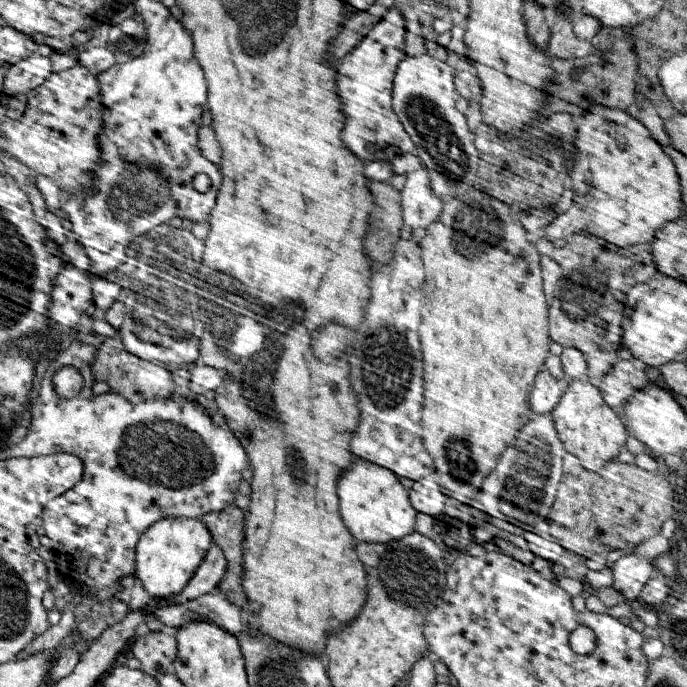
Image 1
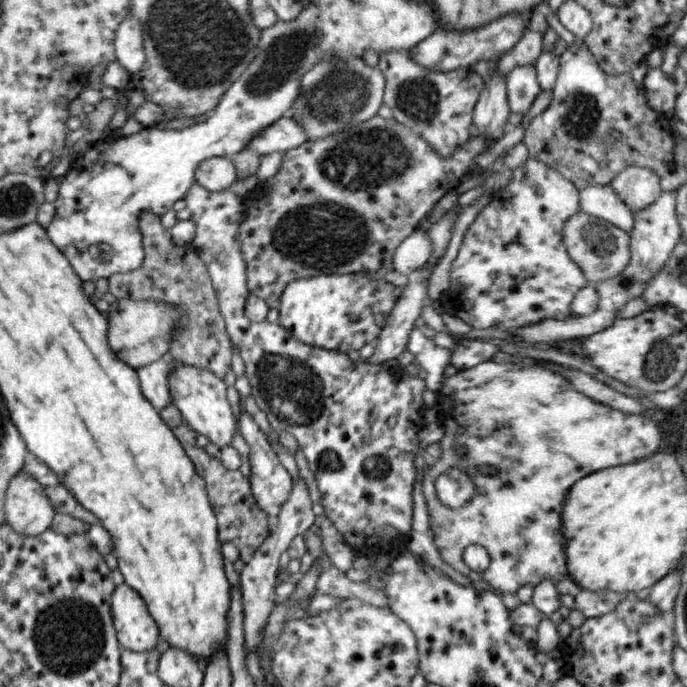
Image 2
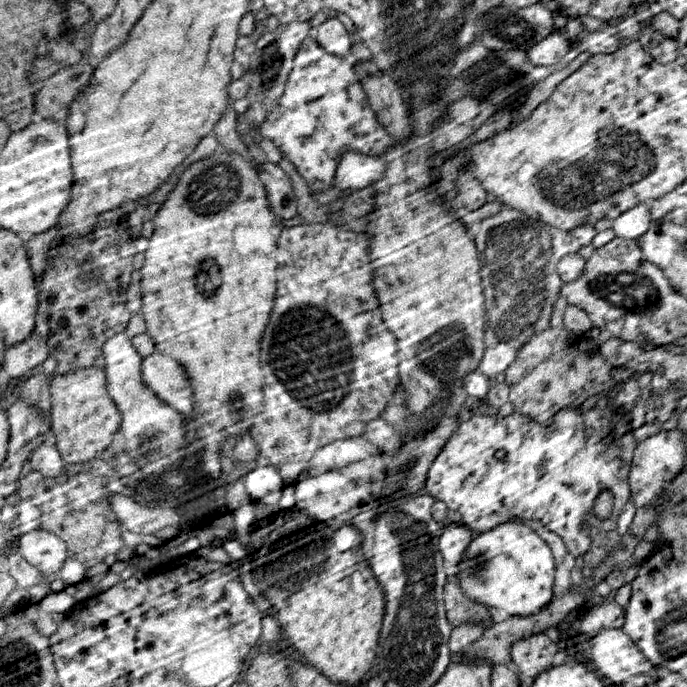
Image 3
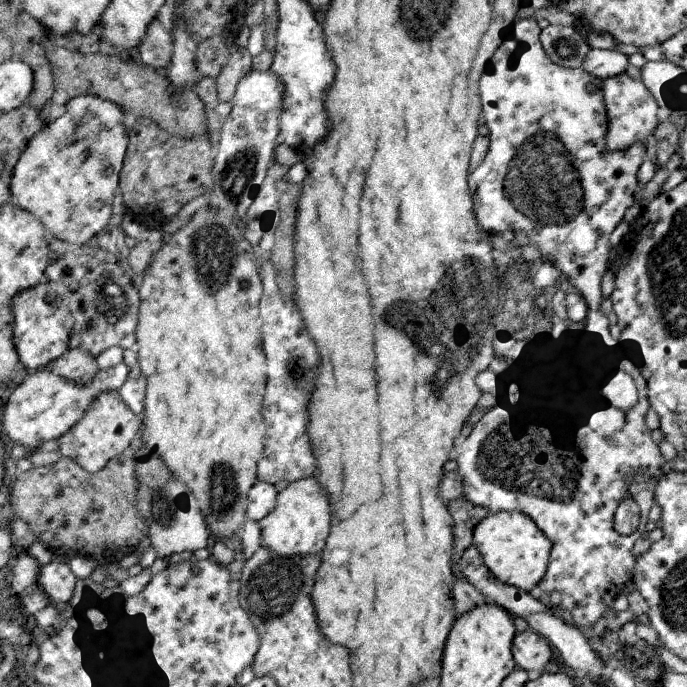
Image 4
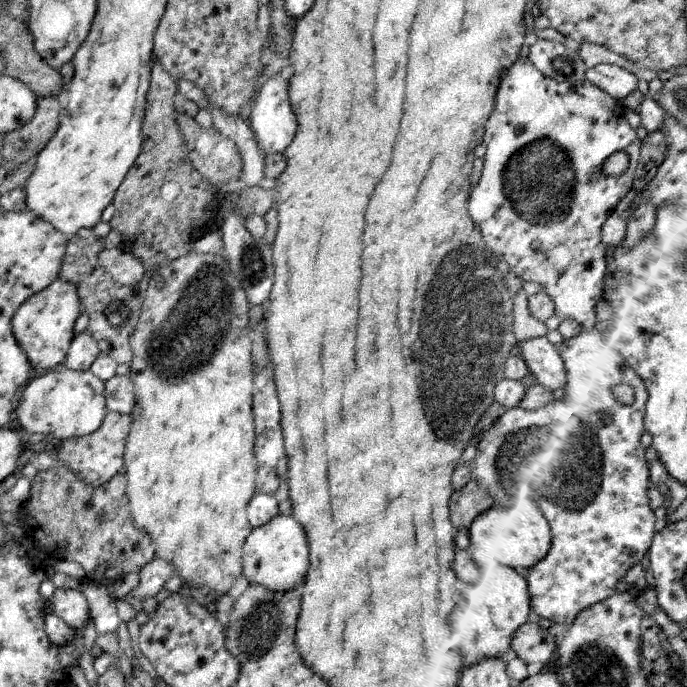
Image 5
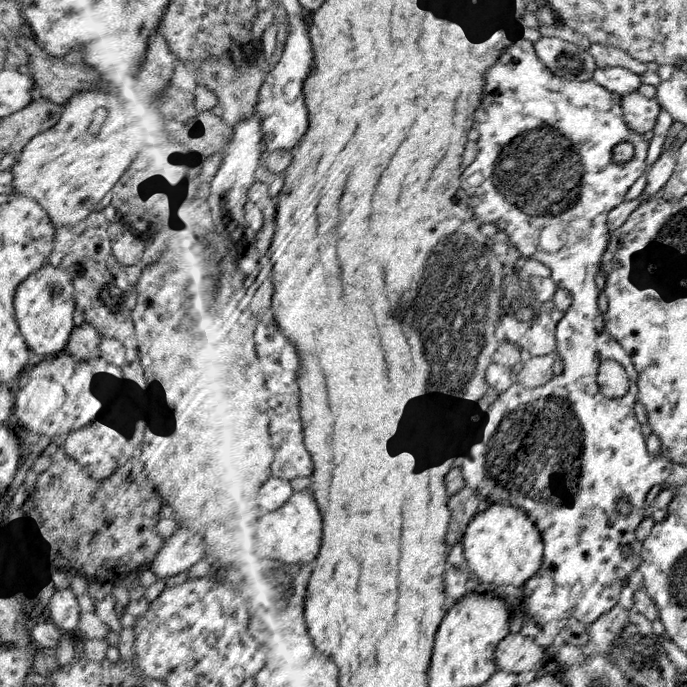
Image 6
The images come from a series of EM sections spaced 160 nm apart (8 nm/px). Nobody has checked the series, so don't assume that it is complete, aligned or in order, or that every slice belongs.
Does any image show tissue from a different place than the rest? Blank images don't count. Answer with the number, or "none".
2

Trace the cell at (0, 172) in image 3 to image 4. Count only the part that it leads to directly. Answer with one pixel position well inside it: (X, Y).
(68, 176)

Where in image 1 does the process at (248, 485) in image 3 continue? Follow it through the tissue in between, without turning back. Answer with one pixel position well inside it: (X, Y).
(426, 497)

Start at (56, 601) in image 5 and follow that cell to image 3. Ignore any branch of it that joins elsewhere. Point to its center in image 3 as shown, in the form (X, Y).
(47, 551)

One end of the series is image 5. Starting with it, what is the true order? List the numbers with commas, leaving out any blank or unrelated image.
5, 6, 4, 1, 3

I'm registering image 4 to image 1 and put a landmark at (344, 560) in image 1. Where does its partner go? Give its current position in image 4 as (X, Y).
(342, 560)

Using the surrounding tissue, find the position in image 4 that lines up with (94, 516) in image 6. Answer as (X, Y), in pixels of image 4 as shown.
(89, 507)

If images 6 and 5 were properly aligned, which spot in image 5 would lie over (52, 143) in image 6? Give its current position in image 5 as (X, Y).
(53, 153)

